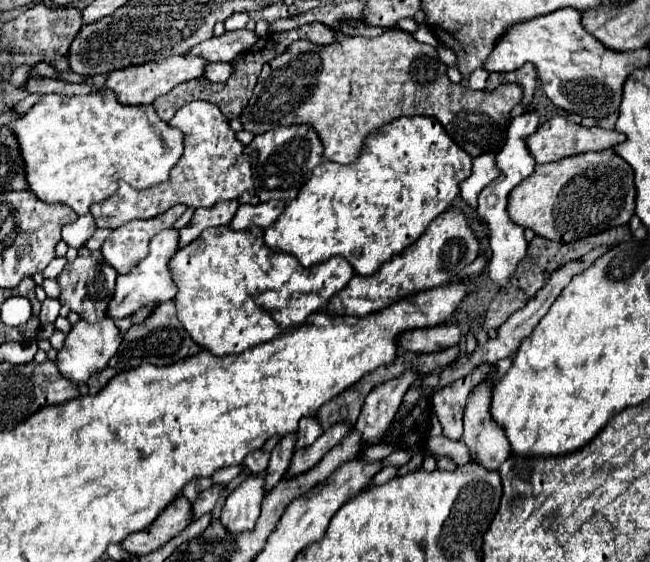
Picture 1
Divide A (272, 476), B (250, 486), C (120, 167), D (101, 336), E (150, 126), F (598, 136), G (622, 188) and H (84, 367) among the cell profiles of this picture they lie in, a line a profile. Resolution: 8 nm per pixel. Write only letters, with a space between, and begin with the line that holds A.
A
B
C E
D H
F
G

